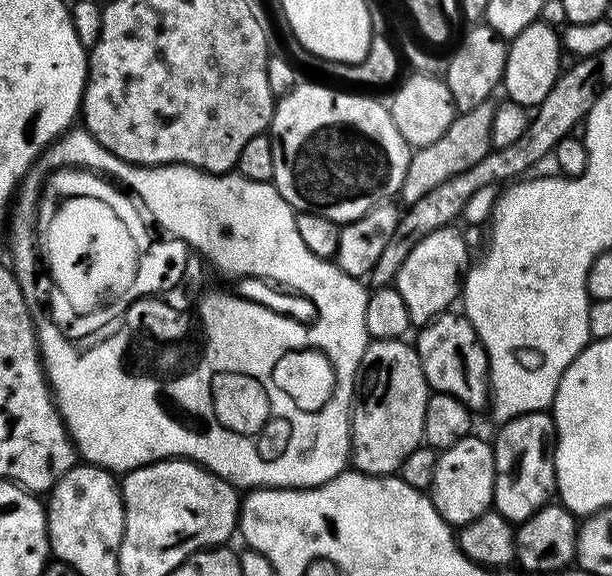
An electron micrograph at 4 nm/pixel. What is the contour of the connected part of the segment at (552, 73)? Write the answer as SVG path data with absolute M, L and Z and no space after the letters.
M539 18L524 26L524 30L520 30L520 34L516 34L509 41L506 50L506 69L501 83L504 92L506 88L505 95L527 110L544 102L544 98L548 98L548 90L552 90L563 71L562 56L564 57L564 49L559 29L555 25L545 24Z

